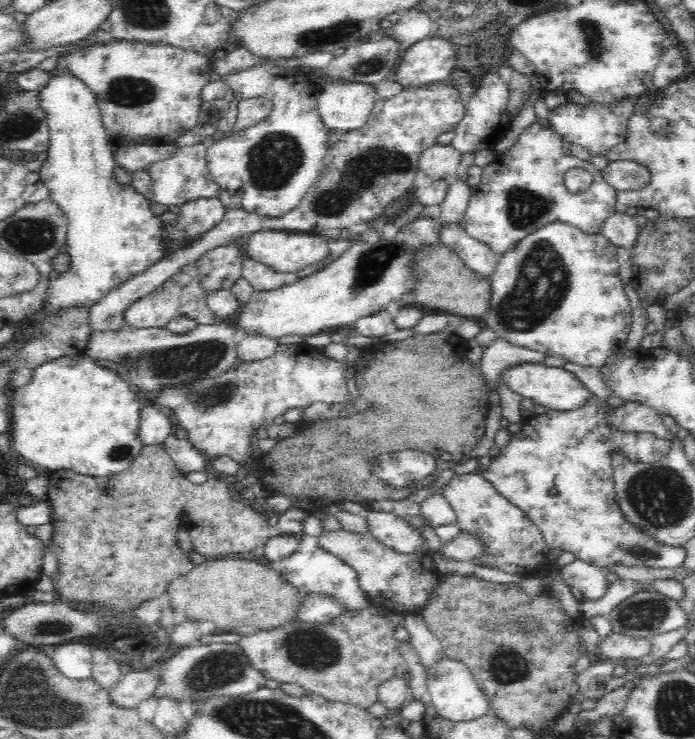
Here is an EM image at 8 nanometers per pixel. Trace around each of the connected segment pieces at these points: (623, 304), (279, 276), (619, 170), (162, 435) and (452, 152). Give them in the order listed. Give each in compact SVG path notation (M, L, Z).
M552 222L531 232L501 256L481 324L512 346L555 356L565 363L603 368L610 356L626 344L634 322L634 307L619 278L616 249L602 233L585 233L570 223Z
M247 257L241 265L241 278L244 278L254 291L270 291L297 281L293 274L275 272L268 266L254 262Z
M634 160L610 162L602 174L603 178L619 191L642 190L652 181L650 170Z
M144 406L140 414L139 441L143 447L154 444L163 446L166 438L174 434L176 428L174 420L165 414L162 408Z
M437 145L422 152L419 159L419 170L432 181L453 180L457 177L461 153L450 146Z

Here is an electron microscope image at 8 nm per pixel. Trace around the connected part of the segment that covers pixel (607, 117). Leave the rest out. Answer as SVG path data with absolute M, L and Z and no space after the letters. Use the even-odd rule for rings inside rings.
M634 100L617 104L596 104L596 106L582 107L574 102L555 108L548 116L547 126L552 133L562 138L570 146L580 146L590 156L607 156L617 145L623 144L627 137L627 124L635 107Z

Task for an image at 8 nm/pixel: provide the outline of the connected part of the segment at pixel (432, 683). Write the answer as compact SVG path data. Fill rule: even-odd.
M440 658L426 667L426 691L438 717L450 722L472 722L489 711L488 699L478 687L470 669L460 661Z

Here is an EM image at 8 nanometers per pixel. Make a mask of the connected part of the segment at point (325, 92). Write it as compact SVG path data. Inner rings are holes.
M322 80L317 88L317 107L326 128L348 132L362 128L378 99L371 84Z

